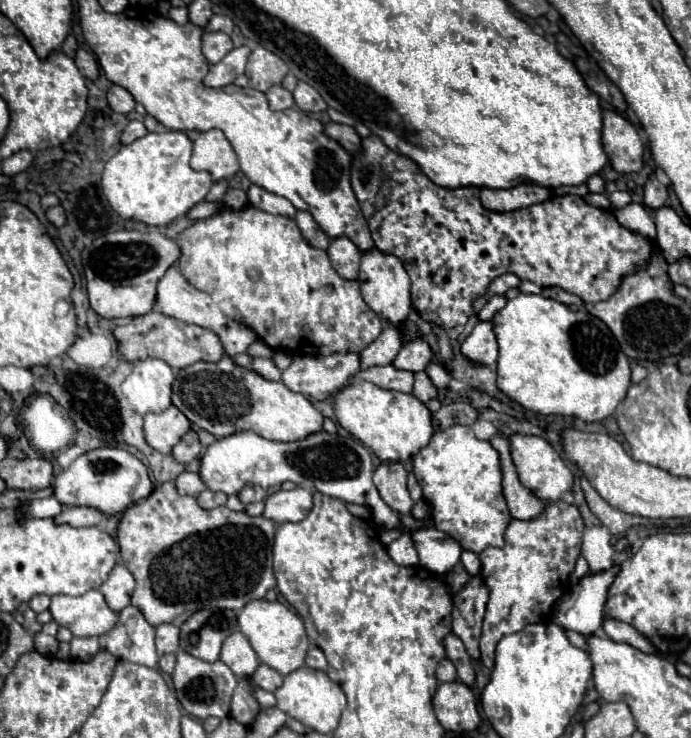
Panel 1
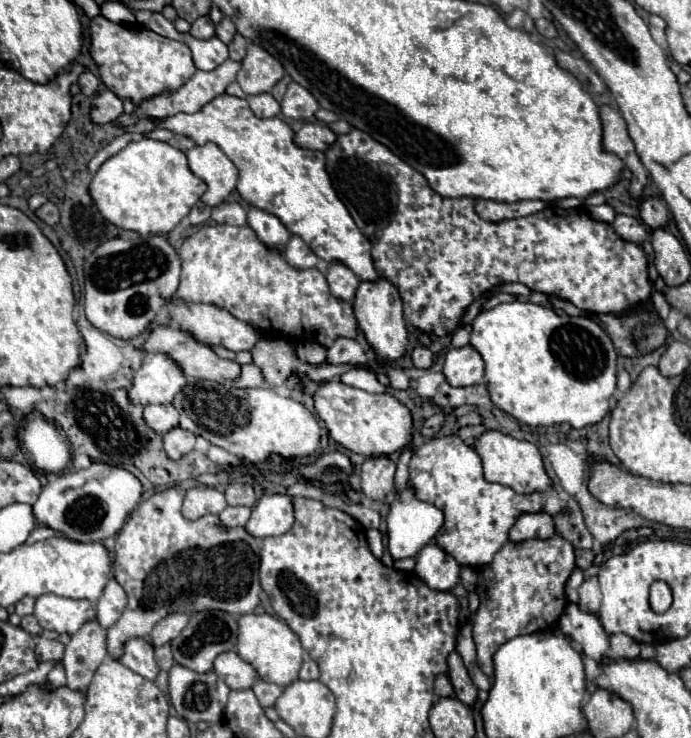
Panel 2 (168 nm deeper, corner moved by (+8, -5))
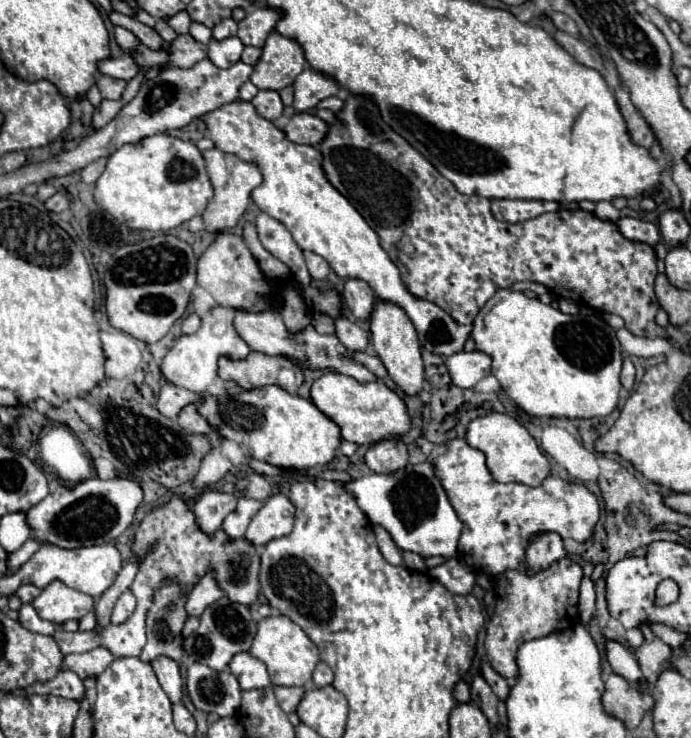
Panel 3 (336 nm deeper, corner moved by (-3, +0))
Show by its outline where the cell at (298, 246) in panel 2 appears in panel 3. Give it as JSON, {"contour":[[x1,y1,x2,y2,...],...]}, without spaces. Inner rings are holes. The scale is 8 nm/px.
{"contour":[[305,252,305,262,307,262,307,268,309,268,309,272,311,272,311,276,315,278,315,280,323,280,323,278,327,278,327,274,329,274,329,264,323,260,323,258,319,258,317,254,311,254,311,252]]}

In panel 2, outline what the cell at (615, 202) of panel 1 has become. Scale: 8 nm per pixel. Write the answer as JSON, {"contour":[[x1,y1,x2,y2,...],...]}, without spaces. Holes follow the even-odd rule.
{"contour":[[608,203,598,205,598,207,588,207,588,213,592,215,592,219,600,219,604,223,612,223,616,217,616,211]]}

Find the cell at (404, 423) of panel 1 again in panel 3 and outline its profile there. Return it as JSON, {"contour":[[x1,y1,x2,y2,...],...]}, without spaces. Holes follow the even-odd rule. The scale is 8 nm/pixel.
{"contour":[[327,372,311,386,313,404,341,428,341,436,349,442,371,446,383,438,397,438,409,432,411,420,403,400,383,382,357,382,351,376]]}

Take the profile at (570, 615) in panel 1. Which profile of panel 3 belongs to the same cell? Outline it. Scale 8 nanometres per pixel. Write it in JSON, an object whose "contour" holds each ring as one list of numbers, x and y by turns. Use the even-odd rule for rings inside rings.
{"contour":[[607,642,607,660,609,660,613,672,617,672,619,676,623,676,625,680,629,680,635,686,641,684,643,674,629,648,621,646,619,642]]}

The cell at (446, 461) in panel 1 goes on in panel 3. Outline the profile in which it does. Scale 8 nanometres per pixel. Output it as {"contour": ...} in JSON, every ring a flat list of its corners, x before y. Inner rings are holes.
{"contour":[[455,438,451,442,447,442,447,454,437,456,433,460,435,464,435,472,439,474,443,488,449,496,449,502,453,506,453,510,457,512,459,520,463,522,463,532,459,538,459,558,473,568,477,574,503,574,507,570,515,570,525,562,525,550,531,542,533,536,537,534,545,534,545,532,555,532,559,534,563,540,573,538,577,542,587,542,591,540,593,532,595,532,595,524,599,522,599,500,593,492,589,492,585,488,585,484,577,484,577,482,567,482,559,476,547,476,543,480,543,484,539,486,525,486,519,482,509,482,509,484,499,484,493,480,491,472,485,466,485,458,483,454,479,454,479,450,467,446,467,442,463,438]]}

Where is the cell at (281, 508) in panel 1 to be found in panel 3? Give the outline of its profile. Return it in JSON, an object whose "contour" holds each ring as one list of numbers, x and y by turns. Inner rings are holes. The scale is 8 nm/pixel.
{"contour":[[275,494,267,498,263,508,255,514,255,518,251,520,245,532,245,538,257,548,265,546,275,538,289,534,293,526,293,518,295,518,295,506,291,506,287,496]]}

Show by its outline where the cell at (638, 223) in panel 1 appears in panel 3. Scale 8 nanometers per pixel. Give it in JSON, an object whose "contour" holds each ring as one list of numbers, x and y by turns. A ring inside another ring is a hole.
{"contour":[[621,218,621,220,617,220,617,228,625,238,629,238,633,242,645,242,649,246,657,246,657,242,661,240,659,228,651,222,639,220,639,218]]}

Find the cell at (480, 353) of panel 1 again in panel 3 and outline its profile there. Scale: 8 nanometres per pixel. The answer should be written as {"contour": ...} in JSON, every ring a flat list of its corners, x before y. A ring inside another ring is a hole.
{"contour":[[457,352,445,358,445,366,455,386,473,388,481,378,491,374,491,358,483,352]]}

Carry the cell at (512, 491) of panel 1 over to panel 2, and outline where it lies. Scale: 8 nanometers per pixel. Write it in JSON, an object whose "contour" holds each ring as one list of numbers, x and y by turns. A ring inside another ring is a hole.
{"contour":[[538,511,538,513,522,513,518,515,514,527,510,529,512,541,532,539,532,537,552,537,554,535,554,519,552,515]]}

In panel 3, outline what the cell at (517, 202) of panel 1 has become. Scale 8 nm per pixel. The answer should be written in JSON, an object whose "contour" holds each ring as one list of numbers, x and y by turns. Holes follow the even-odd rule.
{"contour":[[491,200,491,210,497,220,503,222,525,222,537,218,545,212,557,212,561,206,557,202,543,200]]}

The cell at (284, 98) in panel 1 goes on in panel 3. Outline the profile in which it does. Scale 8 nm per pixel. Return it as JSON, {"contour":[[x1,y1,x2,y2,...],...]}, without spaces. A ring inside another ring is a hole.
{"contour":[[259,90,259,94,251,100,253,108,257,110,259,116,263,116,269,122,275,122,283,114,283,104,277,92,273,90]]}

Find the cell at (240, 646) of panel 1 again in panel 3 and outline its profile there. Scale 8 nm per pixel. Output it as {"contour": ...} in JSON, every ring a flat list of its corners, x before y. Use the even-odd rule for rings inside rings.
{"contour":[[249,652,237,654,231,660,229,670,239,680,241,690,261,690,261,688,267,688,271,684,265,664,259,662,257,658,253,658]]}

